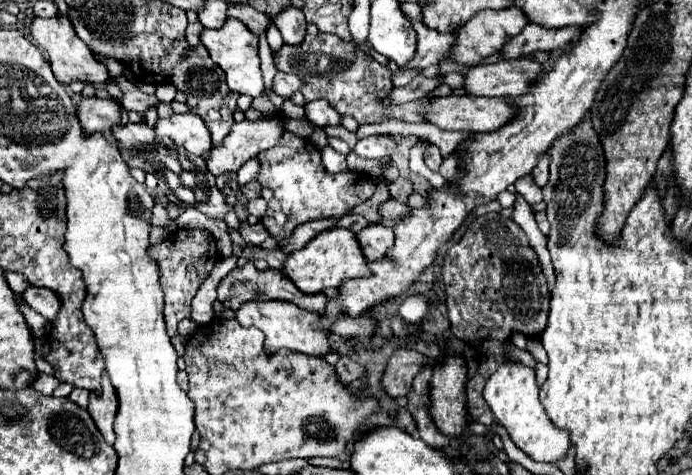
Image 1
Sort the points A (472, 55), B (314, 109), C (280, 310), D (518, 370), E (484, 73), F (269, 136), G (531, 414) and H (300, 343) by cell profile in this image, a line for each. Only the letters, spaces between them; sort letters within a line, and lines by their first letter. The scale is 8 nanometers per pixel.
A
B
C H
D G
E
F

